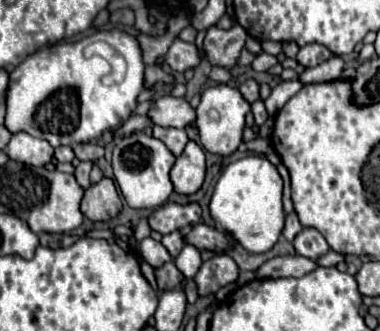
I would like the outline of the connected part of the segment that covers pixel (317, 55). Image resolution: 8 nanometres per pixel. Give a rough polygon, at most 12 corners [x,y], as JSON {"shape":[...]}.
{"shape":[[307,44],[295,60],[313,68],[331,58],[329,48]]}

